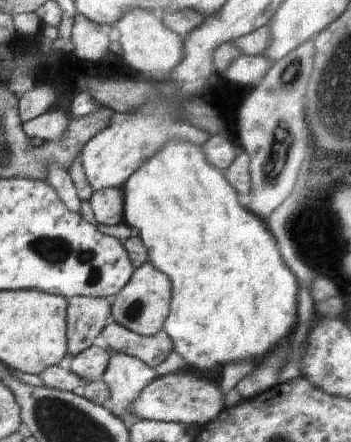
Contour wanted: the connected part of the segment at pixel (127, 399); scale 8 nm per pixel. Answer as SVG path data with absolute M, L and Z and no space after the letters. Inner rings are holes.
M112 352L110 356L110 363L102 378L111 395L103 406L119 418L135 417L129 409L129 403L156 377L154 368L122 352Z

